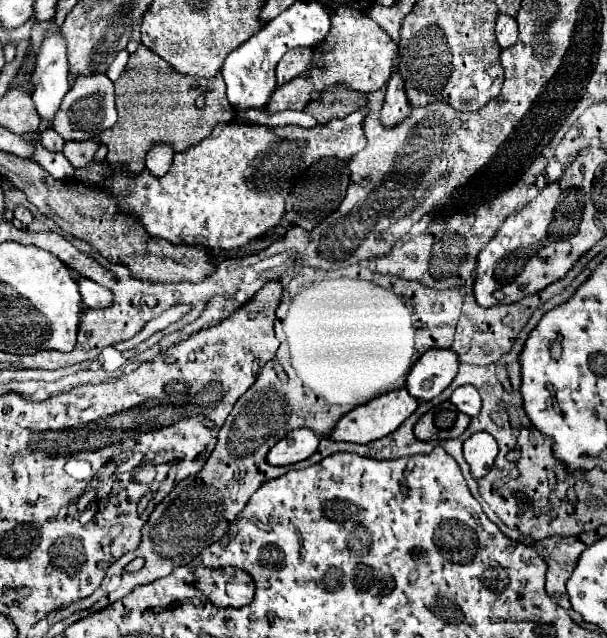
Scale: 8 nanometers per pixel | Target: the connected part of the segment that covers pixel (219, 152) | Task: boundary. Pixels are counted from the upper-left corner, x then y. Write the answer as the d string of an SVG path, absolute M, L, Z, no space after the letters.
M358 110L342 120L330 120L326 126L316 126L312 130L308 128L300 128L300 126L284 126L284 128L270 128L270 126L238 126L238 124L216 124L216 128L212 130L212 134L208 138L204 138L200 144L188 148L186 152L180 152L180 154L174 154L174 162L172 162L172 168L162 176L162 178L156 178L152 176L148 170L140 172L136 178L128 178L124 172L112 172L108 162L92 162L92 166L84 168L84 170L76 170L76 178L80 178L82 182L86 184L92 184L92 186L98 186L98 188L108 188L112 192L112 196L120 202L122 208L128 208L134 216L138 216L138 220L146 226L148 234L150 236L156 236L156 238L164 238L172 244L188 244L188 246L206 246L206 248L224 248L224 250L232 250L232 248L240 248L244 244L248 244L250 240L262 236L266 230L274 228L276 224L280 224L282 216L284 216L284 196L288 196L290 192L290 186L292 186L292 178L298 176L300 172L306 170L306 166L314 164L316 160L324 158L324 156L336 156L340 160L348 160L352 158L354 154L358 154L364 146L366 146L366 136L364 136L364 130L362 130L362 122L364 122L364 116L366 116L366 110Z

